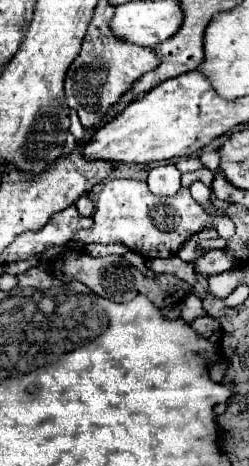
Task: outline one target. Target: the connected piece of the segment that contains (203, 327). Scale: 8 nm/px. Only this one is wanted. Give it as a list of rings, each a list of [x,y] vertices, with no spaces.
[[[211,316],[195,318],[191,326],[193,326],[193,330],[195,330],[195,332],[199,332],[199,334],[201,334],[201,336],[205,336],[205,338],[209,338],[215,330],[219,330],[219,322],[217,322],[215,318],[211,318]]]

